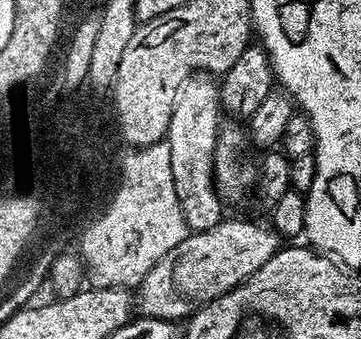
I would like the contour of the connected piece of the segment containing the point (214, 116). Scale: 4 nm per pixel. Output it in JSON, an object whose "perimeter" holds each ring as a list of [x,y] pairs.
{"perimeter":[[[208,75],[189,77],[176,96],[166,140],[170,143],[170,171],[174,175],[174,191],[191,232],[213,229],[224,215],[223,202],[212,176],[216,134],[222,125],[220,117],[222,110],[217,82]]]}

